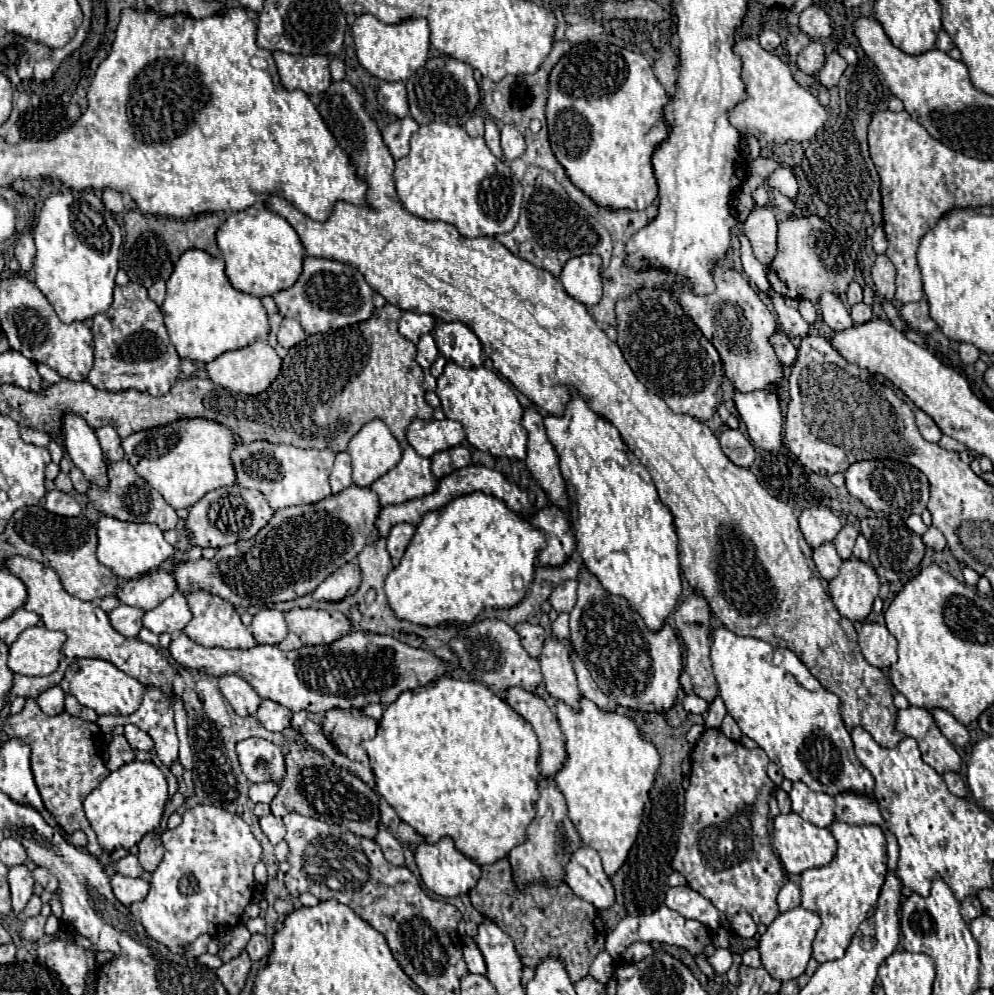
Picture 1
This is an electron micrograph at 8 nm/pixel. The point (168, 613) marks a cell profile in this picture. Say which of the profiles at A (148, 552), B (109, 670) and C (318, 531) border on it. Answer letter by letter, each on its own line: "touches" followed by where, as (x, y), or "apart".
A: apart
B: apart
C: touches (181, 593)

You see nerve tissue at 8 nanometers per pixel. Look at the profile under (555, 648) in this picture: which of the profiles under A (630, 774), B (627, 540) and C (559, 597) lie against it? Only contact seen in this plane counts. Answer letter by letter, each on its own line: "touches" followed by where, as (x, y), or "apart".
A: touches (569, 705)
B: apart
C: apart

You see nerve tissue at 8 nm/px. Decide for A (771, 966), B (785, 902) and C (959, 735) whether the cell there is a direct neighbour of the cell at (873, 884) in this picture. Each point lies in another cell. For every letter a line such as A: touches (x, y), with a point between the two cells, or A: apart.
A: touches (817, 929)
B: touches (800, 892)
C: apart

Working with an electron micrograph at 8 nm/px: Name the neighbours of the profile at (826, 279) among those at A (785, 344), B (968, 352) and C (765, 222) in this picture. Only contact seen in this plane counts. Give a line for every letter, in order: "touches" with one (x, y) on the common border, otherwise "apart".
A: apart
B: apart
C: touches (777, 244)

